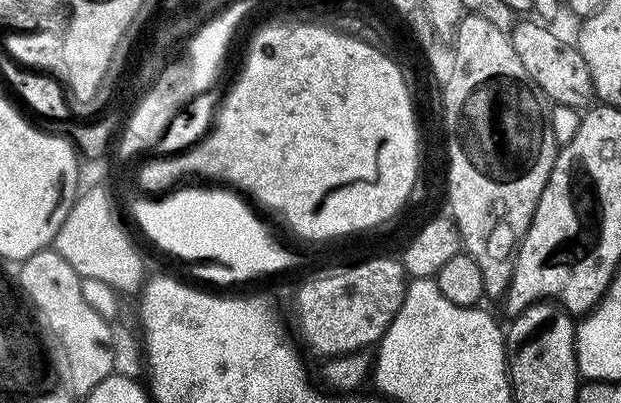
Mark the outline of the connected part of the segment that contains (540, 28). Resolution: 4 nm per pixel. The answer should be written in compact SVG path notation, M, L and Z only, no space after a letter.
M540 21L535 22L517 22L510 32L514 53L518 53L522 66L526 68L526 73L530 73L534 85L538 85L538 89L544 94L545 99L553 104L570 105L577 109L587 108L593 102L594 92L590 69L582 57L579 46L572 44L571 47L570 44L563 43L548 28L551 26Z

